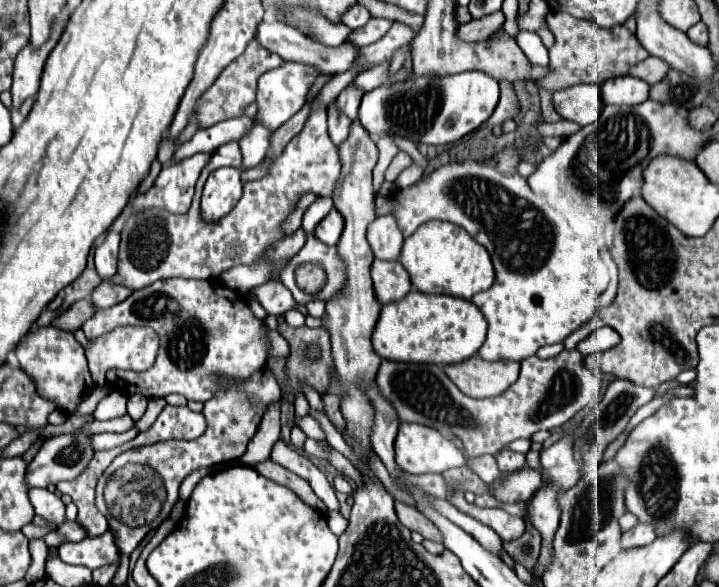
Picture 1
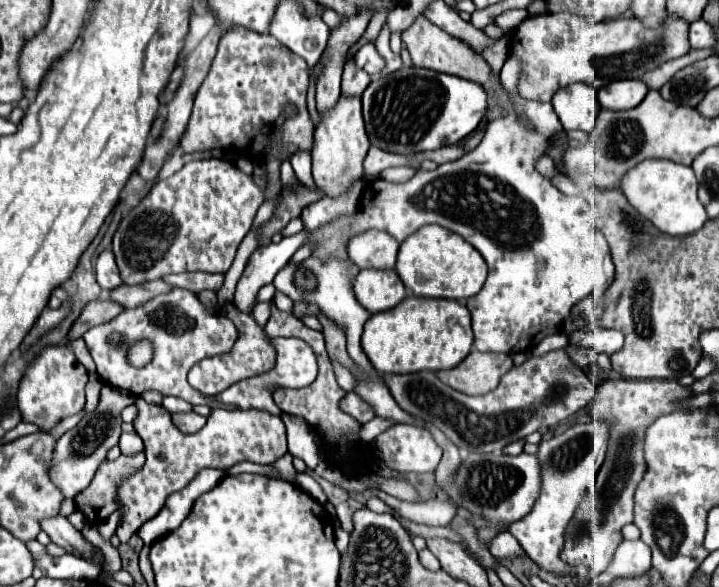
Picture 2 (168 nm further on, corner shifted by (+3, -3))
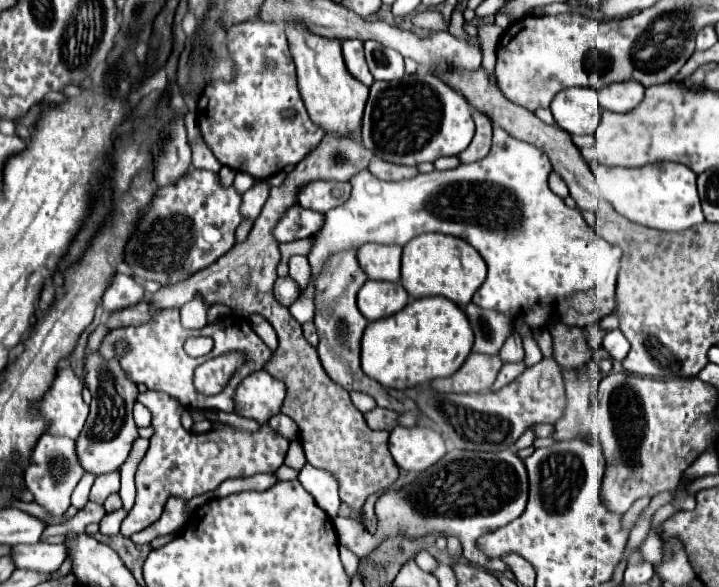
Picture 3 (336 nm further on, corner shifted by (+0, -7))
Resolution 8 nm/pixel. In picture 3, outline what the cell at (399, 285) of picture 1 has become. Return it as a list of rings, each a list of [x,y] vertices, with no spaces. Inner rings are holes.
[[[368,279],[358,291],[358,309],[368,321],[390,317],[400,309],[404,309],[406,303],[408,303],[408,293],[400,283]]]

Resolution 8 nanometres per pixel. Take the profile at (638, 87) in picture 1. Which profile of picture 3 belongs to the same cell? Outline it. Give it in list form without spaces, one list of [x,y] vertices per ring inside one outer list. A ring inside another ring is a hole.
[[[638,81],[612,83],[598,91],[598,99],[600,99],[602,109],[628,113],[644,99],[644,85],[640,85]]]

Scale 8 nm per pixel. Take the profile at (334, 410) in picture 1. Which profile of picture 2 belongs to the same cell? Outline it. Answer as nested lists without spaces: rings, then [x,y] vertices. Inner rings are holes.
[[[347,393],[343,399],[341,399],[341,411],[343,413],[349,413],[357,423],[365,425],[367,421],[371,421],[375,417],[373,409],[361,399],[357,397],[355,393]]]

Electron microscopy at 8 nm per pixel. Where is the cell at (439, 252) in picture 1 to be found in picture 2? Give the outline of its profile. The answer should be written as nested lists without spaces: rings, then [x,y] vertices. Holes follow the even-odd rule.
[[[425,225],[417,229],[409,239],[405,239],[399,247],[395,269],[411,295],[443,297],[461,303],[481,291],[487,279],[487,265],[481,253],[461,235],[439,225]]]

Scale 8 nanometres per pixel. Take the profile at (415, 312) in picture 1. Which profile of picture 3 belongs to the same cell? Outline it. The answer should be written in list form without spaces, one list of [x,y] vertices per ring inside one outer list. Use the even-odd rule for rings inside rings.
[[[422,297],[400,313],[370,323],[362,337],[362,371],[388,389],[410,389],[436,377],[448,377],[470,355],[474,333],[466,313],[444,297]]]

